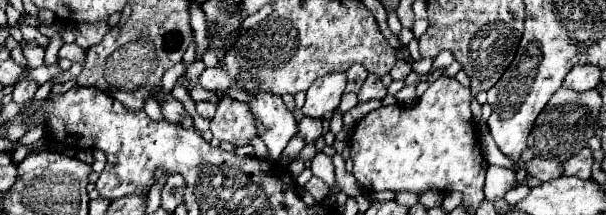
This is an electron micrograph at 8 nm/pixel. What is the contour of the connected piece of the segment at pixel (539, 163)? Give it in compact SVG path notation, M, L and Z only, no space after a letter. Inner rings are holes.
M532 158L530 162L524 164L526 172L542 182L548 182L550 178L558 178L558 164L560 162L554 162L554 160L542 160L542 158Z

